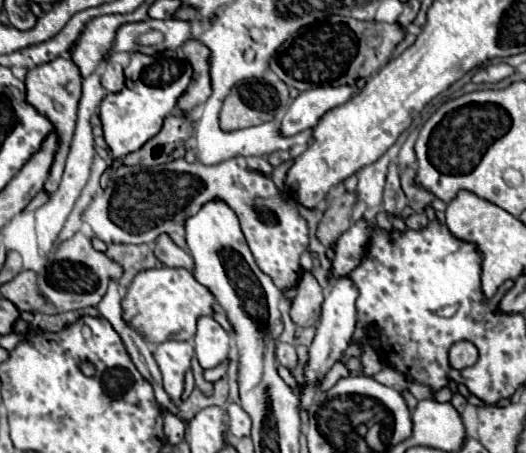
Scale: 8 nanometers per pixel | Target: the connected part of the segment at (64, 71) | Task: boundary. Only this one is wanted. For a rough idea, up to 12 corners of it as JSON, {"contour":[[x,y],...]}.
{"contour":[[55,58],[25,76],[27,102],[51,120],[59,138],[47,194],[59,186],[75,114],[81,74]]}

